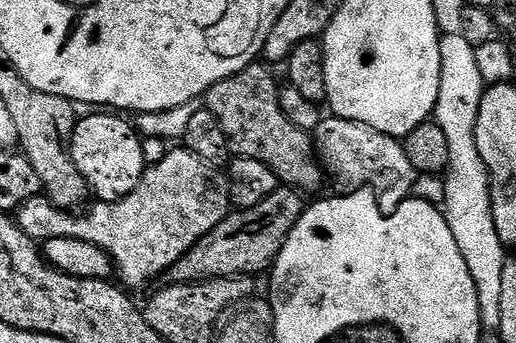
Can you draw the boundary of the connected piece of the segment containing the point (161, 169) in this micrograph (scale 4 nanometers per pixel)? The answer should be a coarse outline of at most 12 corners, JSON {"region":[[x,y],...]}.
{"region":[[171,148],[88,214],[40,196],[17,225],[110,256],[132,291],[230,214],[227,178]]}

